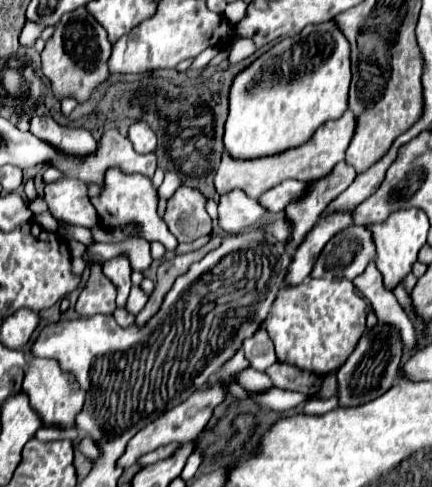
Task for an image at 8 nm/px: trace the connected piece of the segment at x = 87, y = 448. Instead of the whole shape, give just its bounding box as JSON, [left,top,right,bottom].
[75,437,99,459]

